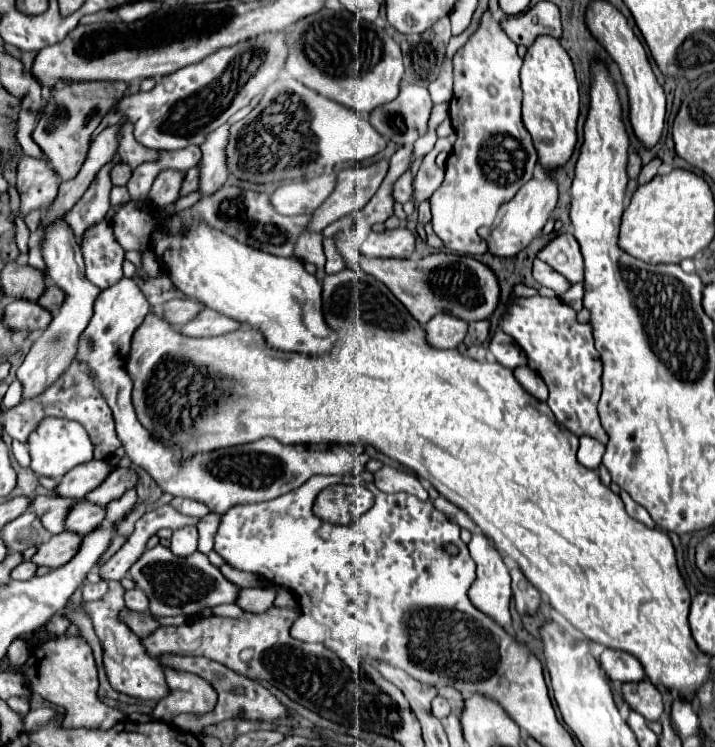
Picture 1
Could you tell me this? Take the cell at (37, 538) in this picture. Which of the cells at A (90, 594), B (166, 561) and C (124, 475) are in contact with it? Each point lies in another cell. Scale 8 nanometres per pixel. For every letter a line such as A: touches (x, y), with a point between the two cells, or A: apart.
A: apart
B: apart
C: apart

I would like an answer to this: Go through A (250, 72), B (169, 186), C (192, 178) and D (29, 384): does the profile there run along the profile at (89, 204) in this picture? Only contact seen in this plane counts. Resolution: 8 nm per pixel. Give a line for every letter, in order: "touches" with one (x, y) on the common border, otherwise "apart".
A: apart
B: apart
C: apart
D: touches (71, 229)

